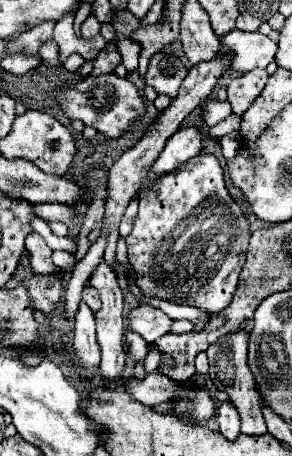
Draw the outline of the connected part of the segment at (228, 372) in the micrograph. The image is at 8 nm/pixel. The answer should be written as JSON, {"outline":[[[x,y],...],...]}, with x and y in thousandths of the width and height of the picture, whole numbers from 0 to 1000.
{"outline":[[[812,724],[812,728],[791,728],[791,732],[764,737],[764,746],[743,746],[736,754],[716,759],[709,763],[716,825],[736,842],[736,851],[771,855],[784,864],[784,873],[798,877],[798,890],[818,899],[825,947],[832,952],[908,952],[914,930],[901,921],[901,904],[894,904],[894,886],[887,886],[887,864],[873,855],[866,820],[846,803],[846,741],[853,737],[846,737],[839,724]]]}

